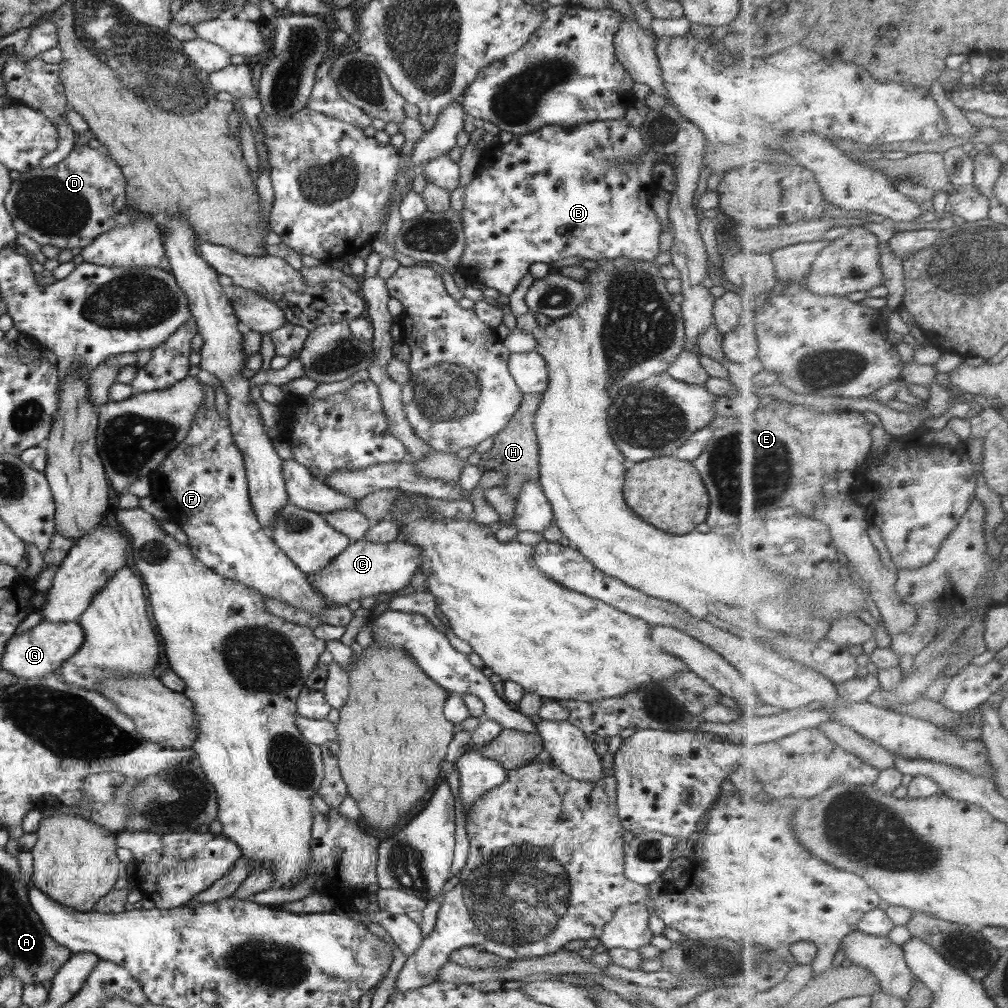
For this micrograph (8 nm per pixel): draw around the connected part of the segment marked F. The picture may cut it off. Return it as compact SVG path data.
M205 403L200 404L200 410L194 414L188 434L156 466L156 473L152 475L151 484L152 490L149 496L156 502L160 502L164 510L174 516L174 523L187 534L187 544L193 556L204 566L216 572L216 575L239 581L240 584L256 590L263 598L290 604L300 613L317 617L323 624L346 627L352 621L353 612L348 605L325 603L325 598L313 588L309 576L300 571L300 568L297 568L296 564L293 564L292 560L280 551L269 531L262 528L250 504L244 456L234 444L229 419L220 416L220 412L216 410L216 404L212 408L207 408Z

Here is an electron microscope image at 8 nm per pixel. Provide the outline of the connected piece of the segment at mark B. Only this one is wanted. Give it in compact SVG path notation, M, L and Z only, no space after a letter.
M625 118L618 120L592 121L580 123L576 126L564 128L562 126L544 126L537 132L516 135L508 144L499 144L485 148L481 155L476 177L466 185L464 190L464 209L461 212L463 231L466 239L464 251L462 251L460 271L469 281L482 283L485 287L495 288L500 293L496 298L498 304L509 304L509 295L516 290L523 276L529 272L529 266L534 262L546 262L548 265L566 258L567 256L581 256L582 258L601 262L606 259L626 257L652 261L660 251L659 236L662 226L651 208L651 200L658 188L657 180L654 180L652 169L656 163L666 163L666 155L654 153L643 142L643 137L638 126L630 126Z

